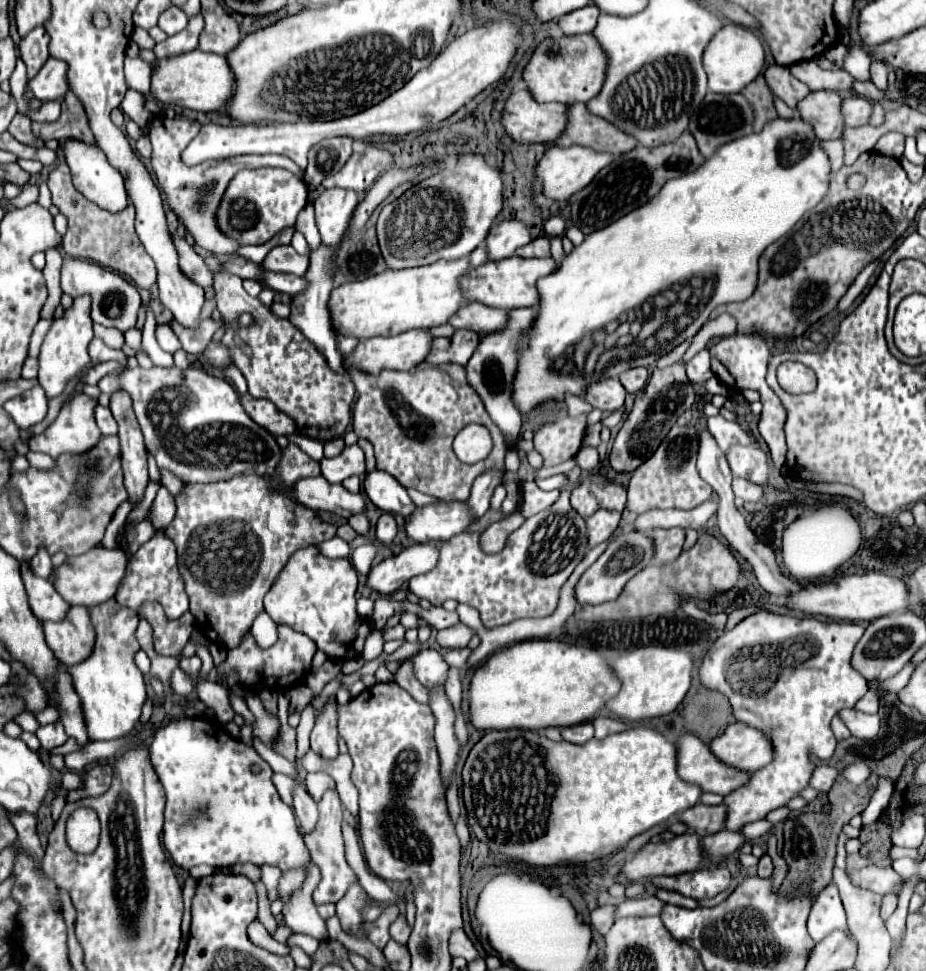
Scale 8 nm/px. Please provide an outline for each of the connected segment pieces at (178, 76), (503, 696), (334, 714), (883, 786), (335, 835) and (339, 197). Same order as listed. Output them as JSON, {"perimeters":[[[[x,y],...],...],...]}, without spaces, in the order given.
{"perimeters":[[[[192,50],[178,56],[156,58],[156,64],[152,64],[150,94],[162,104],[176,104],[182,108],[192,108],[202,112],[212,112],[212,110],[220,112],[228,102],[228,98],[234,94],[234,78],[230,74],[224,56]]],[[[524,640],[502,648],[478,666],[470,680],[470,722],[478,730],[508,730],[508,728],[566,728],[578,722],[592,720],[606,700],[618,692],[618,680],[610,674],[610,666],[596,650],[568,646],[556,640]]],[[[332,694],[324,706],[320,708],[320,714],[316,718],[316,726],[310,734],[310,746],[316,754],[324,758],[336,758],[338,756],[338,702],[336,696]]],[[[886,776],[878,778],[878,786],[870,798],[870,804],[866,806],[866,810],[860,814],[862,816],[862,826],[868,826],[872,822],[876,822],[876,818],[882,816],[882,812],[888,808],[890,798],[892,798],[892,782]]],[[[326,790],[322,800],[318,802],[318,810],[320,810],[320,820],[318,826],[312,834],[304,836],[306,846],[310,850],[312,862],[320,868],[322,872],[322,880],[318,884],[318,888],[314,890],[314,902],[322,904],[322,902],[338,902],[348,886],[352,886],[356,882],[356,874],[352,872],[352,868],[348,866],[346,858],[344,858],[344,838],[340,832],[340,824],[342,824],[342,804],[340,804],[340,796],[336,790]]],[[[332,188],[326,190],[316,202],[316,226],[322,234],[322,244],[340,244],[346,236],[348,222],[354,206],[358,206],[358,194],[354,190]]]]}

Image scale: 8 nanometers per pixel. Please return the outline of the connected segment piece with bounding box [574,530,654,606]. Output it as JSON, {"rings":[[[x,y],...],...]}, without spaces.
{"rings":[[[634,530],[618,534],[610,542],[606,552],[576,582],[574,596],[576,596],[578,604],[580,606],[584,606],[584,604],[604,604],[604,602],[610,602],[610,600],[618,598],[624,584],[628,582],[628,578],[632,578],[638,570],[648,566],[652,560],[654,560],[654,546],[652,546],[648,536],[644,536],[640,532],[634,532]]]}

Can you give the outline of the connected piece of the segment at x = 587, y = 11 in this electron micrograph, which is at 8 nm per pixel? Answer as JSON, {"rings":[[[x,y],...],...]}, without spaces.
{"rings":[[[584,6],[580,10],[574,10],[572,14],[564,14],[558,18],[558,26],[566,36],[574,34],[590,34],[596,26],[596,20],[600,16],[600,10],[596,6]]]}

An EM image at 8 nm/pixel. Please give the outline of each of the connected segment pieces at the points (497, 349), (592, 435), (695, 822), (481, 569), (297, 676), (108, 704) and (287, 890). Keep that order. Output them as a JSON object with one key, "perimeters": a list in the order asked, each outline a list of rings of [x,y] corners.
{"perimeters":[[[[514,308],[508,312],[508,324],[502,330],[496,330],[492,334],[484,334],[474,356],[470,358],[470,362],[466,364],[466,372],[468,372],[468,382],[470,386],[480,394],[490,418],[496,422],[496,426],[502,430],[502,434],[516,438],[520,434],[520,414],[516,410],[516,406],[512,404],[512,390],[510,390],[510,382],[514,378],[514,364],[516,364],[516,350],[522,346],[522,336],[520,332],[526,330],[528,326],[532,326],[536,316],[534,308]]],[[[598,422],[592,426],[590,426],[585,433],[582,446],[591,446],[597,448],[601,443],[601,430],[602,423]]],[[[696,804],[684,812],[678,814],[678,820],[684,822],[688,826],[688,830],[698,836],[710,836],[716,834],[724,828],[724,820],[726,820],[726,806],[704,806],[704,804]]],[[[560,490],[550,510],[526,518],[526,522],[510,534],[500,554],[484,554],[478,538],[478,532],[462,532],[450,538],[440,550],[438,564],[430,572],[412,578],[410,590],[434,606],[442,606],[448,598],[468,604],[480,612],[486,628],[510,624],[518,618],[550,616],[558,606],[560,588],[588,552],[586,520],[570,506],[568,490]]],[[[280,624],[278,626],[278,640],[270,648],[260,648],[256,644],[254,636],[250,632],[246,632],[242,642],[236,648],[228,650],[226,660],[220,666],[216,666],[216,672],[222,678],[228,678],[230,672],[236,672],[238,684],[242,684],[244,688],[250,688],[254,692],[260,692],[264,688],[284,688],[284,686],[290,688],[310,672],[314,652],[316,652],[314,640],[310,640],[302,632],[292,630],[286,624]]],[[[114,598],[94,606],[90,610],[90,622],[96,630],[94,652],[78,666],[66,668],[72,678],[72,688],[80,698],[90,740],[122,738],[130,734],[140,718],[142,704],[146,700],[146,684],[142,672],[134,662],[134,656],[140,650],[140,644],[134,636],[138,620],[140,616],[134,610],[120,606]]],[[[290,870],[290,872],[284,872],[282,878],[280,878],[280,886],[278,886],[278,892],[280,892],[280,900],[288,900],[288,896],[302,886],[306,878],[306,872],[304,870]]]]}

